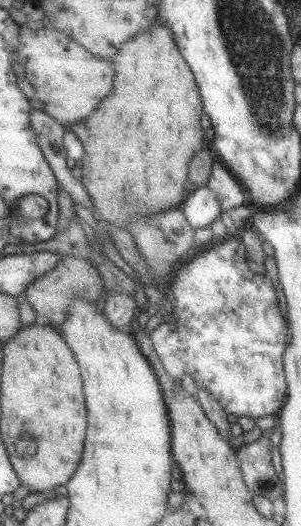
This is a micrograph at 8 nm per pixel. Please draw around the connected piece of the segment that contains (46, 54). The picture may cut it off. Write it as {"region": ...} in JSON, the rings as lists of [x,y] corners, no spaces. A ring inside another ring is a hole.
{"region":[[[21,21],[16,61],[25,65],[25,69],[27,69],[25,77],[35,88],[35,98],[43,105],[43,111],[54,117],[59,123],[62,123],[66,129],[72,126],[72,123],[77,123],[89,117],[97,109],[101,100],[114,90],[116,69],[111,59],[105,59],[91,53],[82,45],[79,45],[72,37],[55,27],[44,27],[35,30]]]}

